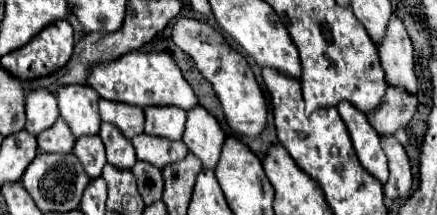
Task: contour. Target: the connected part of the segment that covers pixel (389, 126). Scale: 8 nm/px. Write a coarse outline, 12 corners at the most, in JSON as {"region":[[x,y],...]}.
{"region":[[389,84],[367,118],[379,134],[411,120],[417,98]]}

